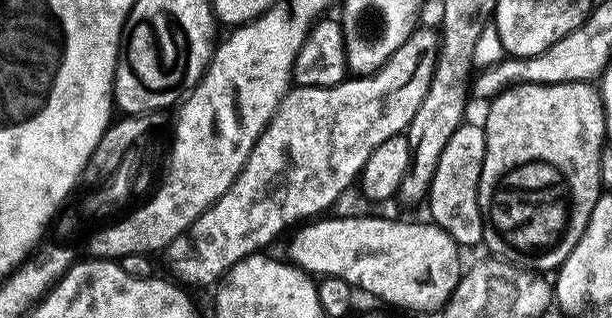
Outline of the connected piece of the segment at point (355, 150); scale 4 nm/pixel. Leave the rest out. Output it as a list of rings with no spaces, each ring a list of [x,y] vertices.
[[[422,28],[372,75],[344,79],[335,88],[295,86],[288,91],[229,190],[166,248],[167,268],[180,285],[214,285],[237,262],[266,249],[263,247],[286,224],[326,213],[323,211],[362,173],[369,154],[381,142],[410,129],[413,114],[429,90],[441,47],[440,33]]]

